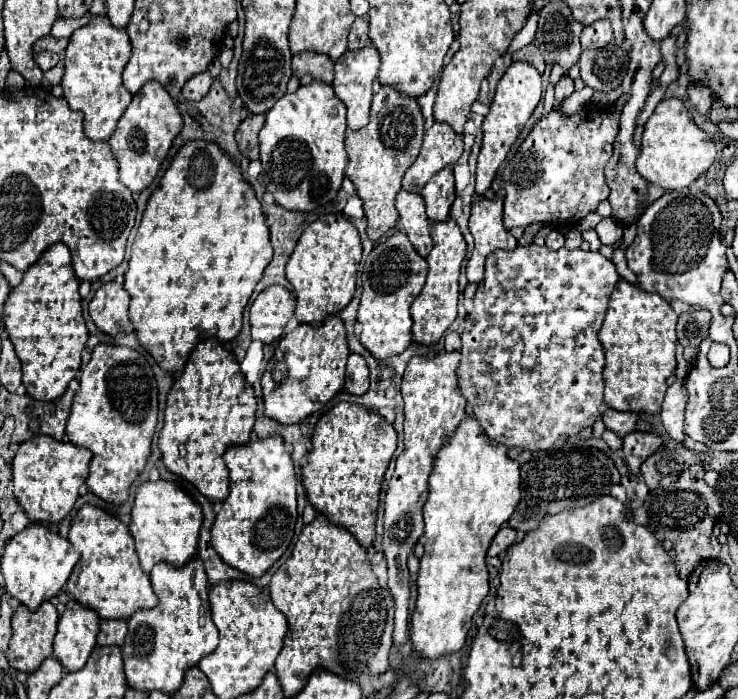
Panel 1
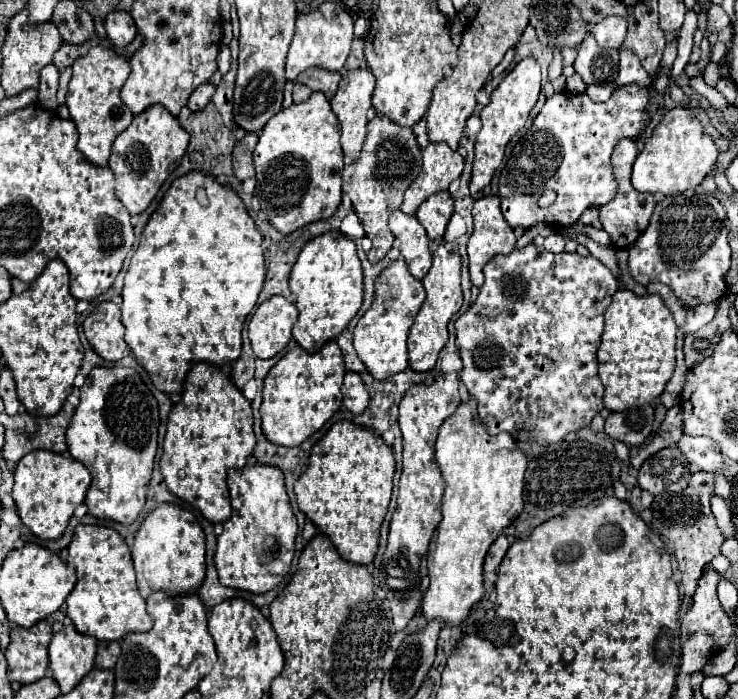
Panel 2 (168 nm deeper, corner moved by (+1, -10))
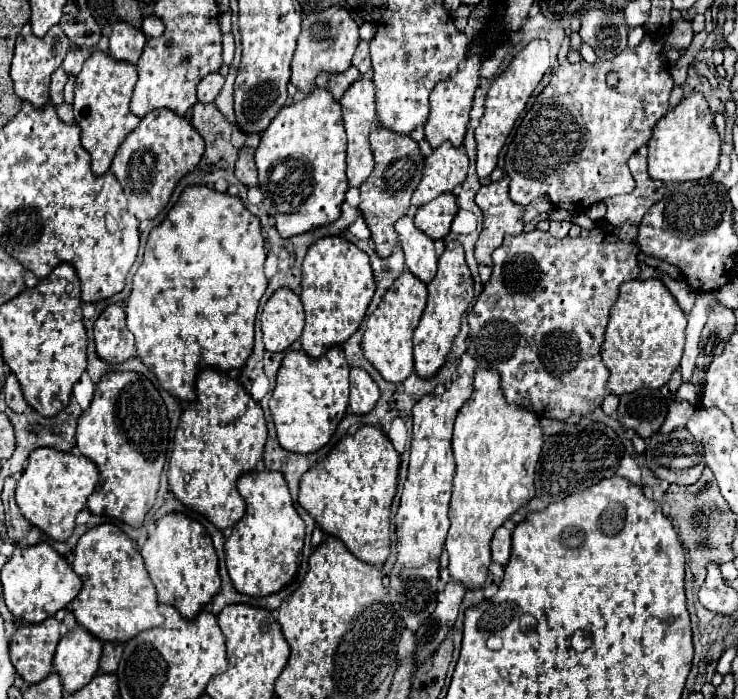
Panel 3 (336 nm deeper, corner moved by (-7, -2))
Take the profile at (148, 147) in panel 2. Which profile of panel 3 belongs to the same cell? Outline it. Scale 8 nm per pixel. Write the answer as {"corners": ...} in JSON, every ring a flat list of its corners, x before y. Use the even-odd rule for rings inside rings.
{"corners":[[156,109,150,111,118,147,110,171,116,175,120,185,128,189,128,205,136,219,144,221,154,219,166,207,178,181,196,169,202,153,204,143,198,131,194,131,184,117,170,109]]}

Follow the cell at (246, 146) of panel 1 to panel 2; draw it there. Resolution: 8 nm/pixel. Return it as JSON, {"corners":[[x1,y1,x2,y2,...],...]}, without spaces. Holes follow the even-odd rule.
{"corners":[[260,131,246,133,234,147,232,153,232,165,234,165,234,175,244,181,254,177,254,163,252,163,252,151,256,147,256,141,260,137]]}

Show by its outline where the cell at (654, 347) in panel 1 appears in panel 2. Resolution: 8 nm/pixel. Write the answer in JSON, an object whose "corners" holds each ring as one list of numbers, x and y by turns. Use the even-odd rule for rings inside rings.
{"corners":[[618,289,612,297,610,307,604,313,606,317,606,327,602,333,602,343,598,349,598,375,606,387,604,393,604,407,610,409,612,413,622,413,628,411,630,407,640,407,646,403,652,403,658,399,666,387,666,383,672,377,676,357,674,357,674,347,676,347,676,323,666,309,664,301,658,295,634,295,632,291]]}

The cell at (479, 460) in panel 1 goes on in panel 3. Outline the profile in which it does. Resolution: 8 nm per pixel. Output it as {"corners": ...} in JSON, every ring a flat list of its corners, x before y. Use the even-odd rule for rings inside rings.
{"corners":[[476,369,474,391,456,415,452,439,456,473,448,511,450,531,446,539,452,581,466,583,468,589,484,585,494,531,534,497,534,469,542,453,542,443,544,433,538,415,504,399,498,371]]}

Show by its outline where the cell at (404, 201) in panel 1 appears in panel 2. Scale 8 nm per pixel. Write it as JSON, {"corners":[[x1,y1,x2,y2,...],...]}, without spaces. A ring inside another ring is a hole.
{"corners":[[398,209,390,215,390,229,400,239,400,251,408,263,410,273,416,279,422,279,432,265,430,239,426,237,424,227,416,215,406,215]]}

